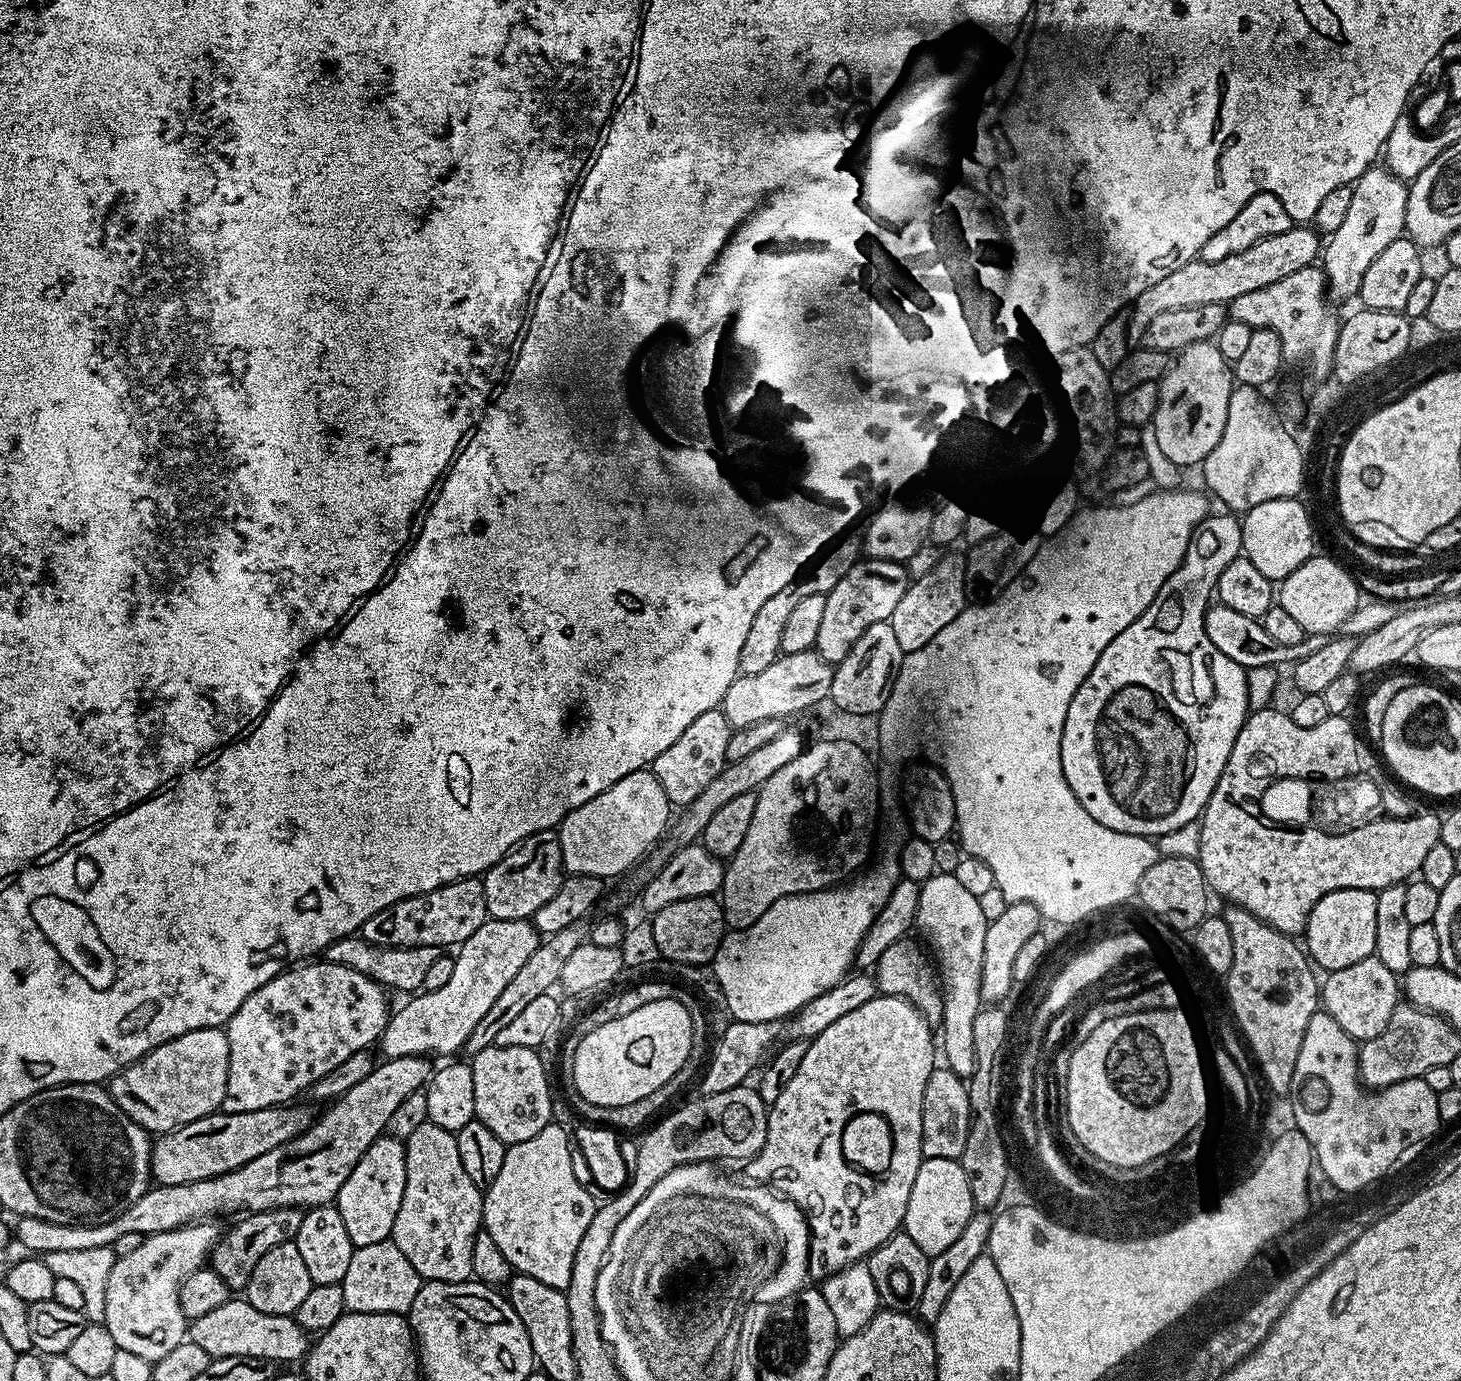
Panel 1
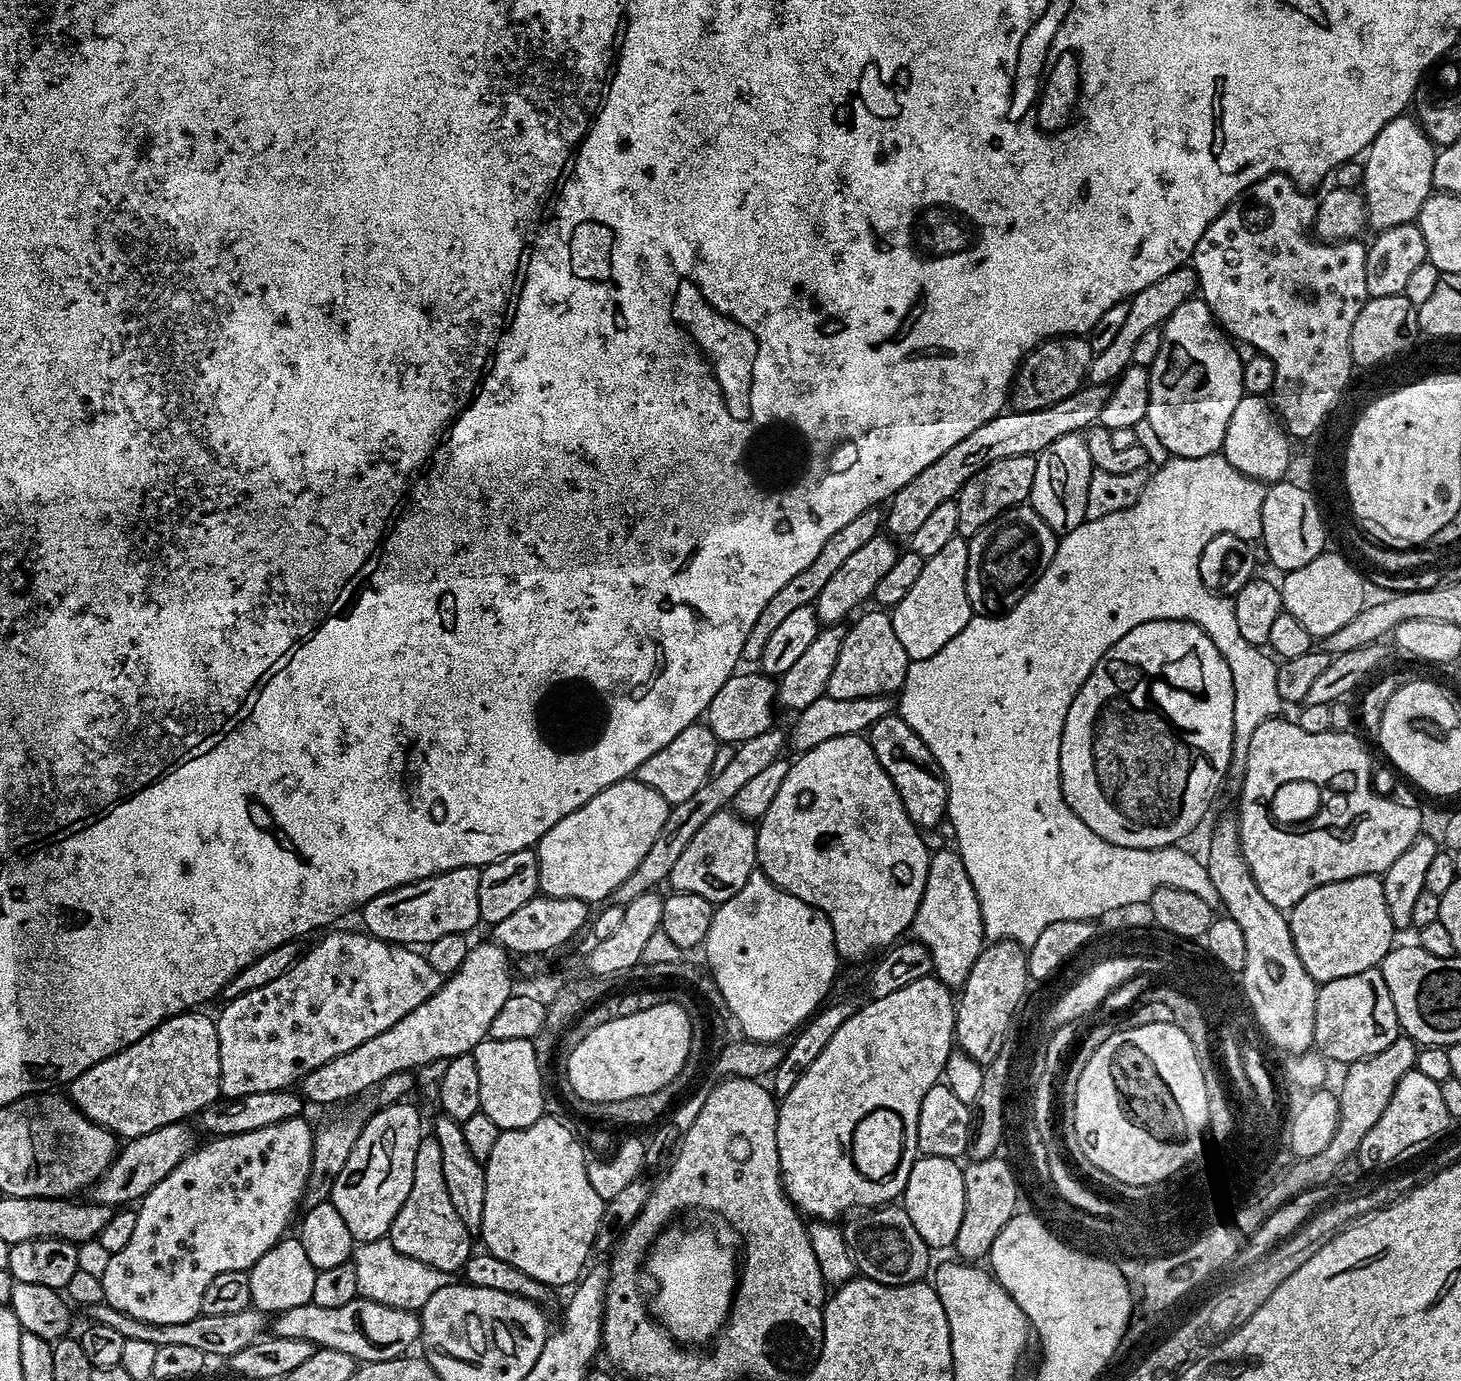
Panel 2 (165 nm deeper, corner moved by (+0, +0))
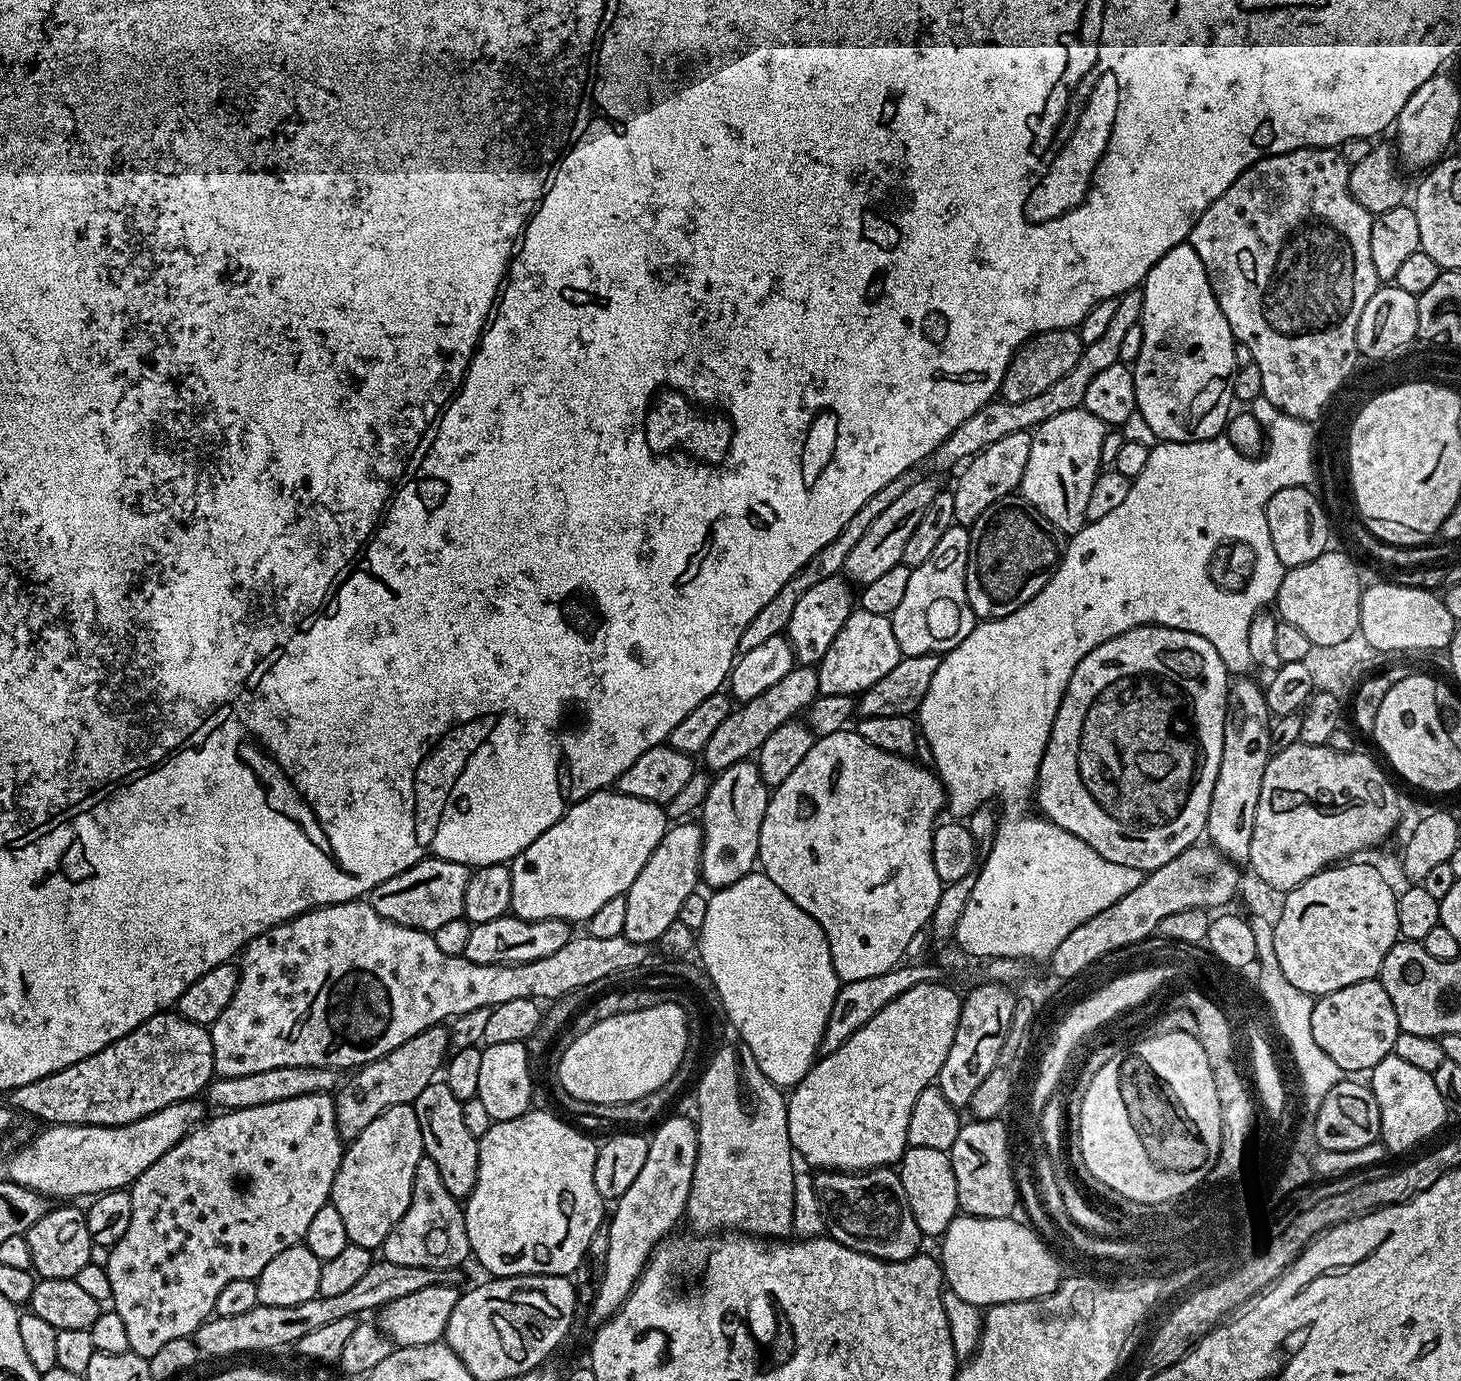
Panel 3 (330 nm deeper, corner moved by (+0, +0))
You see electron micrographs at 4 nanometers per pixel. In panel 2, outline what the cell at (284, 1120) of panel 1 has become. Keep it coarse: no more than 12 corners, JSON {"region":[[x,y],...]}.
{"region":[[184,1122],[131,1137],[92,1185],[98,1204],[143,1200],[197,1147]]}

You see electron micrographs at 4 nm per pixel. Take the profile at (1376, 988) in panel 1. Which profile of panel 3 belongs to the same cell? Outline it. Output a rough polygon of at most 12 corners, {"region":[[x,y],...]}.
{"region":[[1379,979],[1319,997],[1314,1042],[1344,1074],[1379,1069],[1401,1032]]}

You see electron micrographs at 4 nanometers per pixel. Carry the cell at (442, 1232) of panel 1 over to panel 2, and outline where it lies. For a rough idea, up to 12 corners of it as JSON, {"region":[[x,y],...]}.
{"region":[[418,1142],[414,1182],[387,1238],[453,1274],[473,1237],[442,1178],[442,1146]]}

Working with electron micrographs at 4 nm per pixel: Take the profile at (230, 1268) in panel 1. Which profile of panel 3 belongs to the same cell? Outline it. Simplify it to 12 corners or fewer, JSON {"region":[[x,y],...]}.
{"region":[[428,1028],[363,1065],[334,1096],[341,1141],[416,1101],[449,1055]]}

